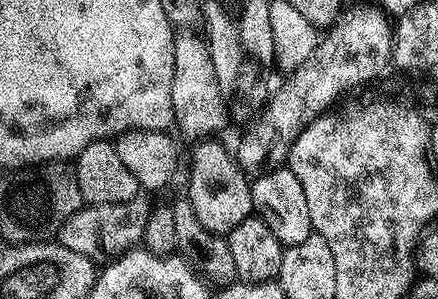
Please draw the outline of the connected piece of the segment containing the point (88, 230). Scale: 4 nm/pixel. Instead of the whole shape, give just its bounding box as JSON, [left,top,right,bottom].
[60,197,152,261]

